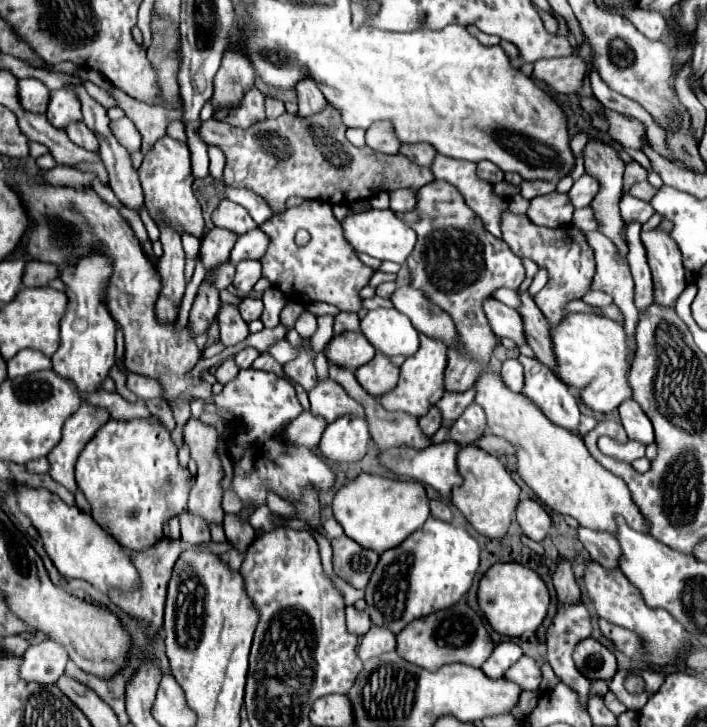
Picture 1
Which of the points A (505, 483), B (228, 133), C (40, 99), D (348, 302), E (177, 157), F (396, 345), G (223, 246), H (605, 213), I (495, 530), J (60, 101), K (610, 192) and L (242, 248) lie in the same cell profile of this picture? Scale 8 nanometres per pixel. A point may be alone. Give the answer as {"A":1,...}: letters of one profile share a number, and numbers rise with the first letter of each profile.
{"A":1,"B":2,"C":3,"D":4,"E":5,"F":6,"G":7,"H":8,"I":1,"J":9,"K":8,"L":10}

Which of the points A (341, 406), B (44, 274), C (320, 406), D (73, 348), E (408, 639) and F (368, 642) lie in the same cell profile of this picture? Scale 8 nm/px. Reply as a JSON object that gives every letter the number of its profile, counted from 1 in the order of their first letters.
{"A":1,"B":2,"C":1,"D":3,"E":4,"F":5}

